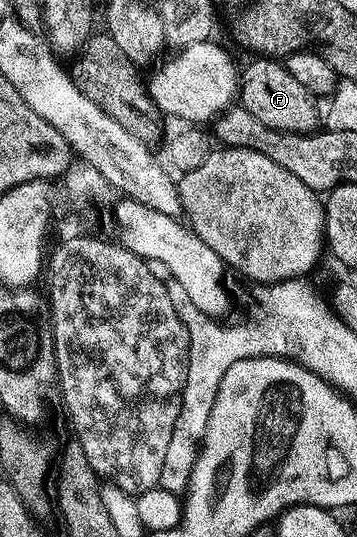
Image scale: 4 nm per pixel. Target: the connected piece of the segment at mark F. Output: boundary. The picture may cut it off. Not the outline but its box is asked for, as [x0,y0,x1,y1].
[239,58,323,134]

